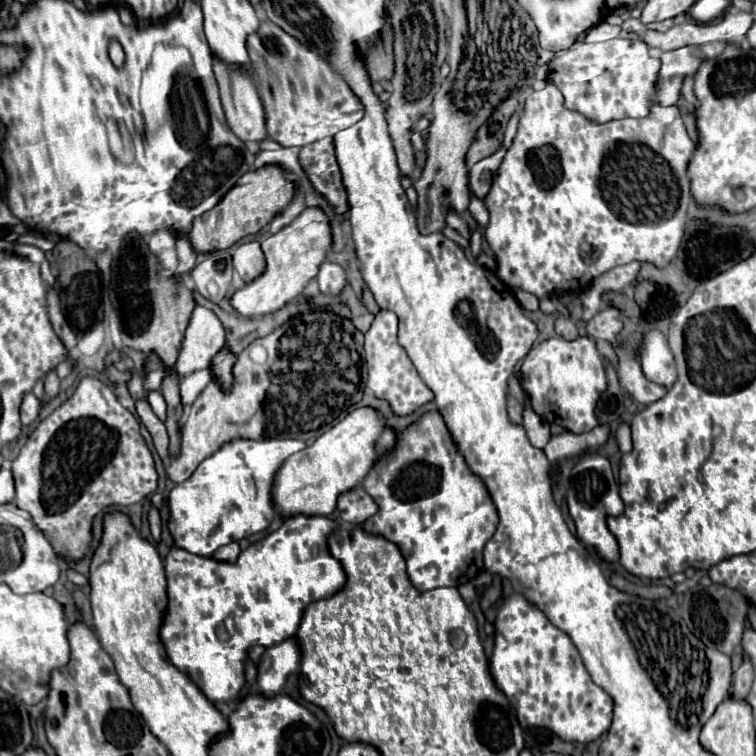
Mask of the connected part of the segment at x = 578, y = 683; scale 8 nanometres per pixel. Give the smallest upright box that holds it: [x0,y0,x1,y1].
[489,594,613,742]

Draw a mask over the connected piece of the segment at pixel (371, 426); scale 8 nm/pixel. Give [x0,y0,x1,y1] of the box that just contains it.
[273,406,385,516]

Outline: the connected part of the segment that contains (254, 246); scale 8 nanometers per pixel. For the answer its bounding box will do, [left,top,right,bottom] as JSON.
[233,242,265,282]

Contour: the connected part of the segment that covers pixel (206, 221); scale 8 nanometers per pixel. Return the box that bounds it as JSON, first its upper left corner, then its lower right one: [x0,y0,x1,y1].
[189,164,295,252]

